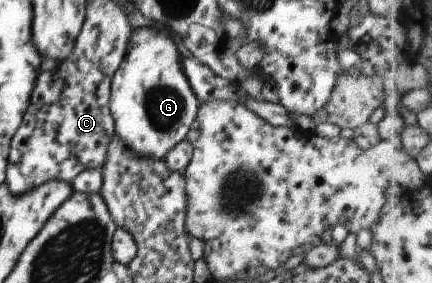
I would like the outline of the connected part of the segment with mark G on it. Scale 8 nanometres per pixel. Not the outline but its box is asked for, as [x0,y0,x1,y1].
[110,24,201,159]

